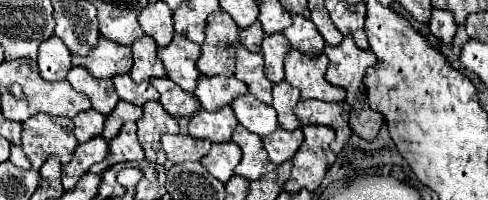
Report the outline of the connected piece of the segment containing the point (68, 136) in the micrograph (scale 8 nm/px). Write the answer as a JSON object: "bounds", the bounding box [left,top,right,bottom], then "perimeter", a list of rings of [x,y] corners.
{"bounds":[21,113,77,171],"perimeter":[[[37,113],[23,123],[21,147],[35,171],[39,171],[49,157],[59,157],[61,165],[65,165],[73,157],[73,149],[77,147],[73,121]]]}

